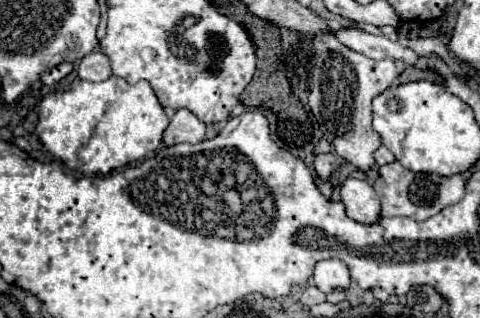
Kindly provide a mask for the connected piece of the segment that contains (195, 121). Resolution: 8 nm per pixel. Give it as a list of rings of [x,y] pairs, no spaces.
[[[178,109],[170,119],[168,129],[164,131],[164,145],[178,143],[198,143],[206,135],[206,125],[188,109]]]

